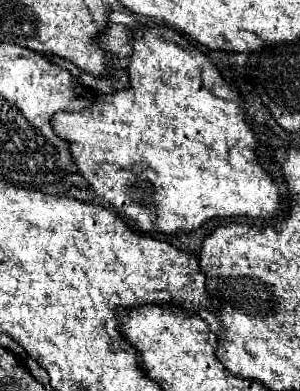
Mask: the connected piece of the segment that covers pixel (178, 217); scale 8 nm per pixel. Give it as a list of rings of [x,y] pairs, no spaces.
[[[135,23],[129,31],[133,31],[133,53],[127,57],[129,87],[111,95],[99,95],[85,111],[59,111],[51,119],[53,131],[69,141],[79,173],[99,197],[111,203],[119,215],[133,219],[141,231],[193,231],[215,217],[275,217],[281,197],[273,179],[257,163],[257,141],[245,123],[239,93],[175,29]]]

